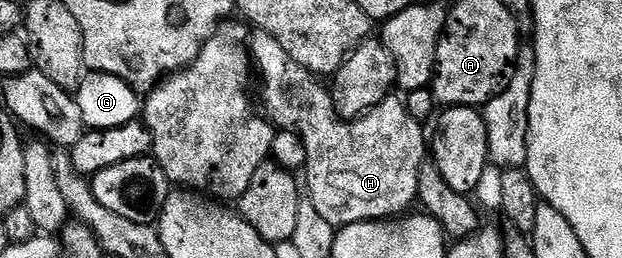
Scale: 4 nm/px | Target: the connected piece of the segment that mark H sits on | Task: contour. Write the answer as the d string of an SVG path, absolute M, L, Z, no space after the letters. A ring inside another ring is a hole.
M260 32L254 33L248 39L247 50L251 55L252 65L255 67L257 65L257 70L261 73L261 102L265 105L265 110L263 109L263 114L266 119L277 130L292 130L294 134L301 137L301 143L305 149L305 168L304 172L306 174L306 184L307 184L307 199L315 206L317 212L320 216L323 216L324 220L330 222L336 228L342 226L350 226L356 222L375 222L378 220L388 220L394 216L401 216L410 209L409 205L414 205L417 202L417 189L419 188L419 168L421 165L427 161L427 130L425 134L426 127L422 123L415 120L415 116L411 116L407 112L404 101L397 96L390 96L382 100L381 103L375 107L374 110L368 110L367 113L361 115L359 118L355 118L349 121L346 119L337 117L337 109L333 106L333 96L332 93L327 89L320 77L314 76L309 73L307 68L303 68L299 64L295 64L295 60L291 60L291 56L287 56L287 52L283 52L283 48L279 43L274 40L270 34L262 34Z

